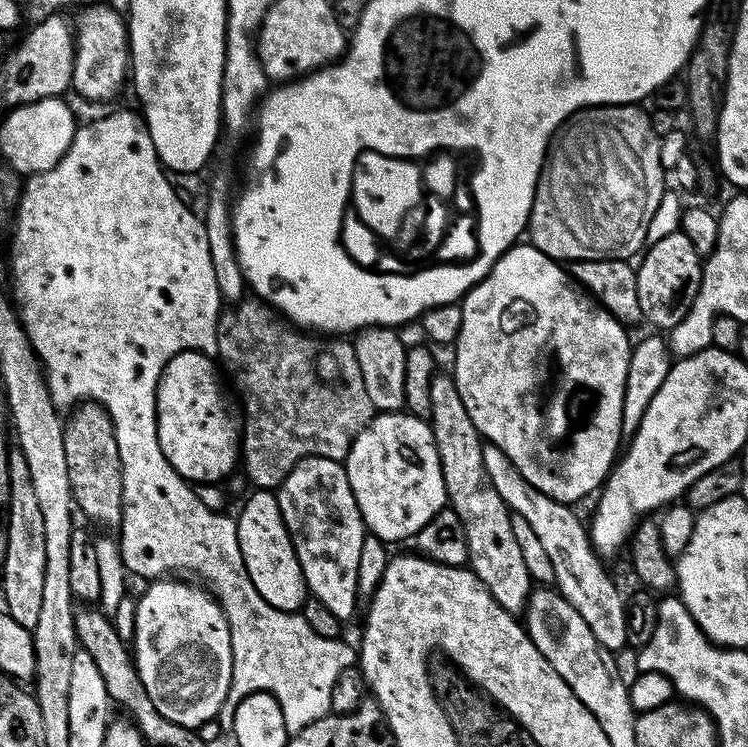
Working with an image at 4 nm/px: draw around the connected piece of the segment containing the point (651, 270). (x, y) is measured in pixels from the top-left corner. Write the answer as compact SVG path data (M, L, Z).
M677 230L649 245L643 256L641 264L636 268L636 294L642 318L662 329L662 332L671 331L688 313L690 302L683 295L685 290L690 298L699 293L703 267L701 255L695 250L690 238L683 231Z

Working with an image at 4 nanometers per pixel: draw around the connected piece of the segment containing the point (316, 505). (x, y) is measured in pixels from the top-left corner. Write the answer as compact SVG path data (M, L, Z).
M306 456L290 470L278 495L309 593L341 622L347 622L356 612L359 559L366 529L343 463L325 456Z

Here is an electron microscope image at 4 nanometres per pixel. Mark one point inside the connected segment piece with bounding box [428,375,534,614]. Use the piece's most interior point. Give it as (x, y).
(494, 556)

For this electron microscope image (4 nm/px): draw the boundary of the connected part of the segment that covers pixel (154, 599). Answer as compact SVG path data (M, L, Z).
M155 582L148 584L148 593L144 597L140 596L136 601L134 643L136 642L136 652L134 648L134 665L138 679L145 687L146 694L157 708L159 714L178 726L197 730L208 720L215 720L220 716L220 707L228 700L228 688L232 685L232 639L230 638L230 626L224 617L224 611L219 603L203 587L199 587L196 592L188 592L186 583L176 582L160 588Z

